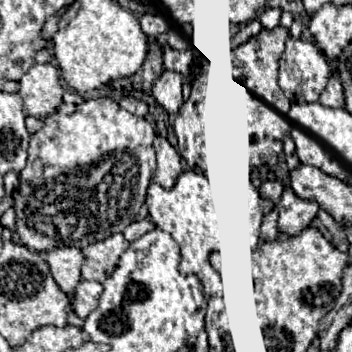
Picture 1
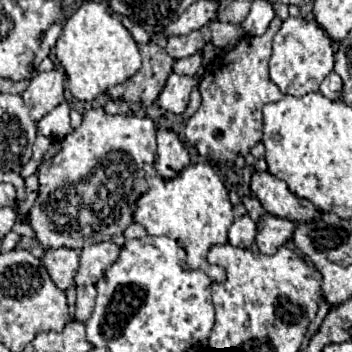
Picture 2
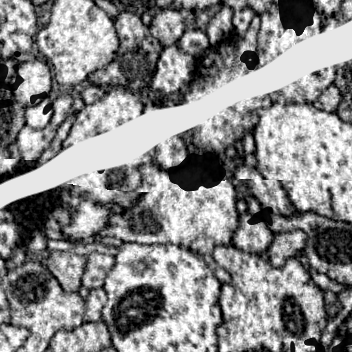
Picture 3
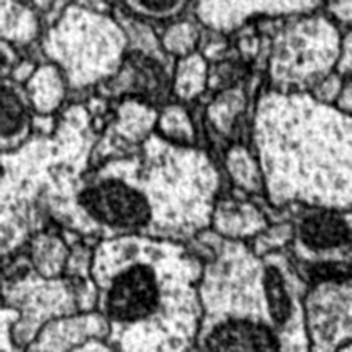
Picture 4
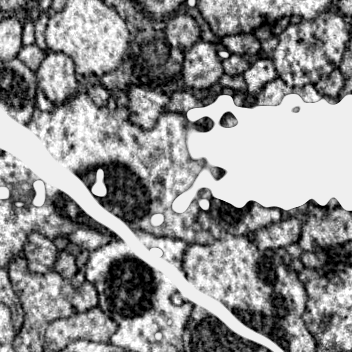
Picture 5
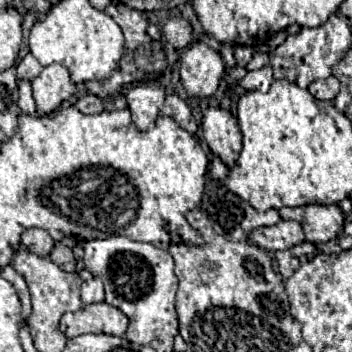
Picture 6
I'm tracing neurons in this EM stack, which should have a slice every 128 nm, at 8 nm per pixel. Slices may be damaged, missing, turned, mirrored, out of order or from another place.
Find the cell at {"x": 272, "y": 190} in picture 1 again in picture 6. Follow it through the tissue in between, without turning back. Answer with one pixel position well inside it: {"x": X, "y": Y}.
{"x": 321, "y": 223}

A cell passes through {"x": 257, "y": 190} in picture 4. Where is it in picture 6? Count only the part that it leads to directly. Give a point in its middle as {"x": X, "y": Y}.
{"x": 223, "y": 133}

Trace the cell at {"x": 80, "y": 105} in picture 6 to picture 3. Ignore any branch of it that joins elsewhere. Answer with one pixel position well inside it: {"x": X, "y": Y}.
{"x": 91, "y": 95}

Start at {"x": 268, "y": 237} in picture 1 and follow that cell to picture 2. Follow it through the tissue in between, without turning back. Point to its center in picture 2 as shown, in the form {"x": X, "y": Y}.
{"x": 242, "y": 234}

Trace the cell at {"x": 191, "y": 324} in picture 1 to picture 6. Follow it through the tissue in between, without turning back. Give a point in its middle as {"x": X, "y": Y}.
{"x": 139, "y": 279}

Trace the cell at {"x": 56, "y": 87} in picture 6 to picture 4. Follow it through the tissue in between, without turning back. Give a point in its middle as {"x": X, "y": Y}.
{"x": 46, "y": 88}

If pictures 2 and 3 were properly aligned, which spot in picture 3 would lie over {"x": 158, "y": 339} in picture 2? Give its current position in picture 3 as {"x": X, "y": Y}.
{"x": 169, "y": 348}

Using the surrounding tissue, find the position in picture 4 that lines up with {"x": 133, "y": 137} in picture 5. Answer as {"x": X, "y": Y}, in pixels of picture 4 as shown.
{"x": 126, "y": 146}

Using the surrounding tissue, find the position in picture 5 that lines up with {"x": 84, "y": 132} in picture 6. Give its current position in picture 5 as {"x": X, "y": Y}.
{"x": 92, "y": 122}

